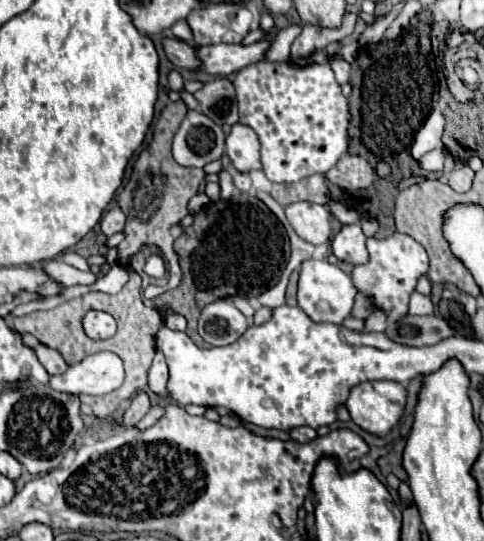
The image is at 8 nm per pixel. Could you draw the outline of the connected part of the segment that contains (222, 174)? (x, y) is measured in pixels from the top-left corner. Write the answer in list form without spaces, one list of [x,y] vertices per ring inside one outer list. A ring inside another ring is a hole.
[[[221,169],[219,171],[219,185],[221,185],[221,199],[229,199],[229,195],[233,193],[235,185],[233,185],[233,179],[231,179],[231,173],[227,169]]]

